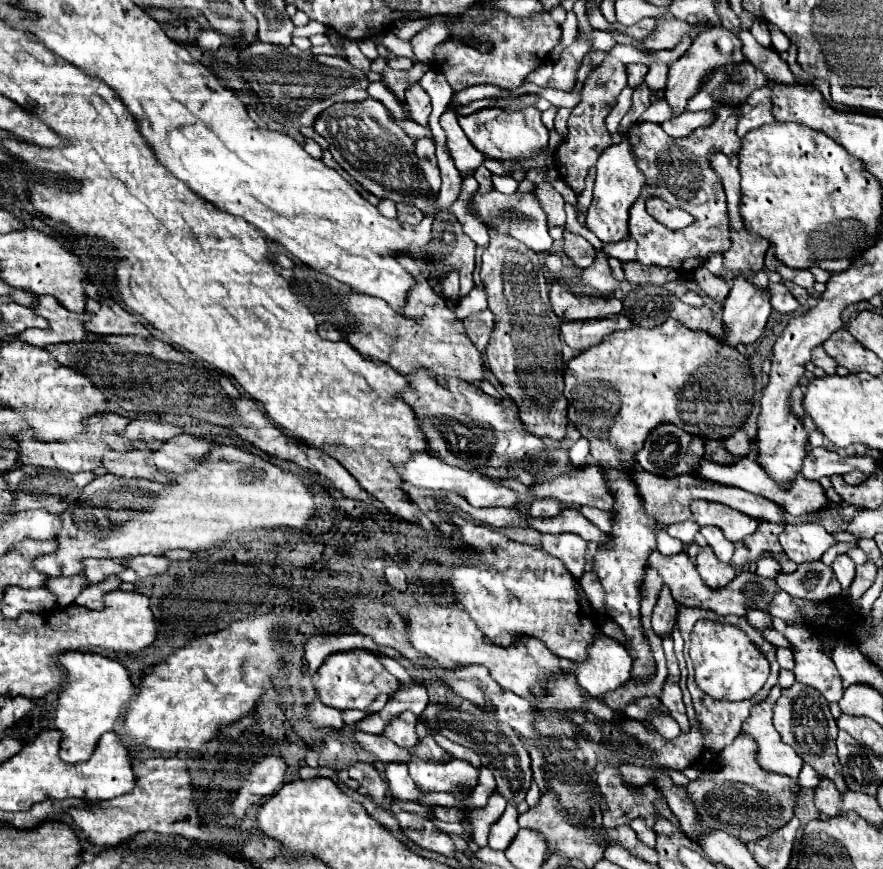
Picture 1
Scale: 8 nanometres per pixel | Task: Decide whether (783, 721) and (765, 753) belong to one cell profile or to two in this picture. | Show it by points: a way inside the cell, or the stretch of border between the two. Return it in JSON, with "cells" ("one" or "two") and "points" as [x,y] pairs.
{"cells":"two","points":[[783,689],[773,711],[773,725],[778,734],[780,734],[784,744],[792,747],[796,754],[805,762],[805,765]]}

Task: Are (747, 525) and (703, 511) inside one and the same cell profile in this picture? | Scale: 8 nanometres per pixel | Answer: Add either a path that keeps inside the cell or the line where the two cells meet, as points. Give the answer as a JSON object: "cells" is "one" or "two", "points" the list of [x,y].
{"cells":"one","points":[[719,519]]}

